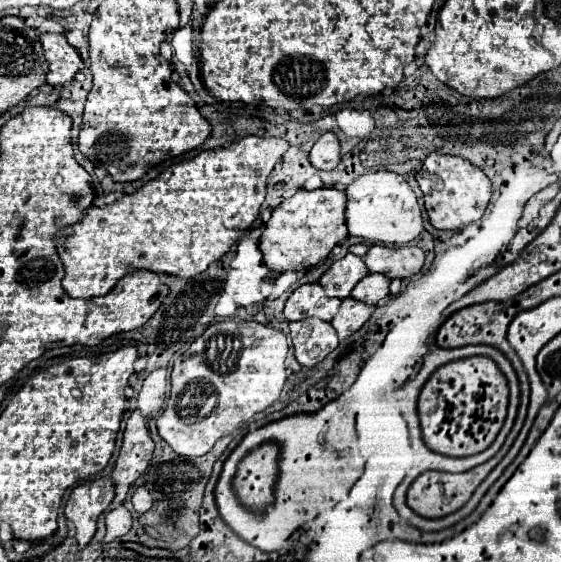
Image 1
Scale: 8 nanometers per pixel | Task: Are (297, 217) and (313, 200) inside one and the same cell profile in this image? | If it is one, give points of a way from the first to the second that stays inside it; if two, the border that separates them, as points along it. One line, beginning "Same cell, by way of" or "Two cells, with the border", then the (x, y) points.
Same cell, by way of (304, 206)

